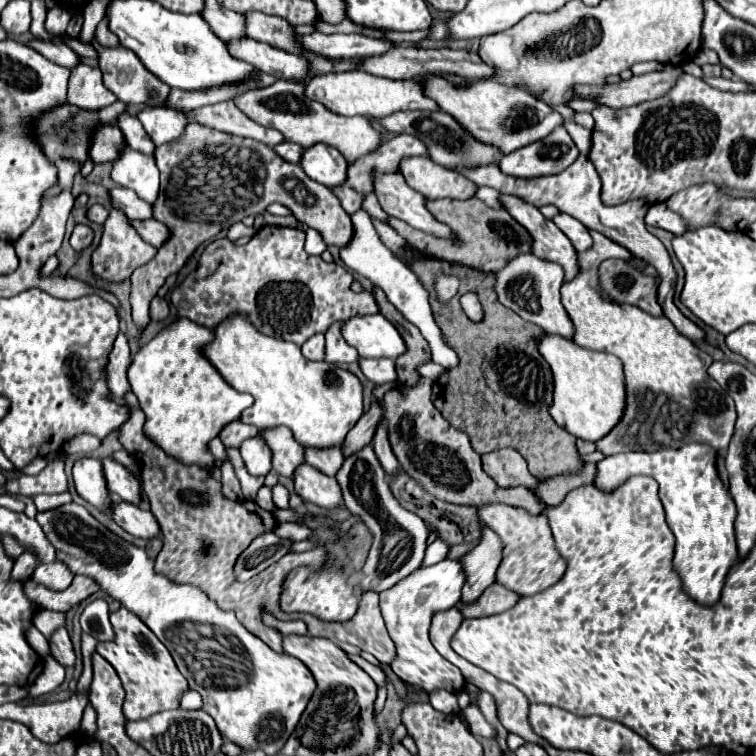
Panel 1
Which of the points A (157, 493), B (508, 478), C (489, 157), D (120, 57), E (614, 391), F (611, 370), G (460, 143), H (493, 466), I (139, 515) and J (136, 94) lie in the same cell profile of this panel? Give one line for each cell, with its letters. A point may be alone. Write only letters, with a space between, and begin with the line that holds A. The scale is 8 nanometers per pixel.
A
B H
C G
D J
E F
I

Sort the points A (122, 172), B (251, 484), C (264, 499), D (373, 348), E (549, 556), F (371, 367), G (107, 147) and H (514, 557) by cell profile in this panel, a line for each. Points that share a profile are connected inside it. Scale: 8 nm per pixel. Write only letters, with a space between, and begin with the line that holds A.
A
B
C
D
E H
F
G

